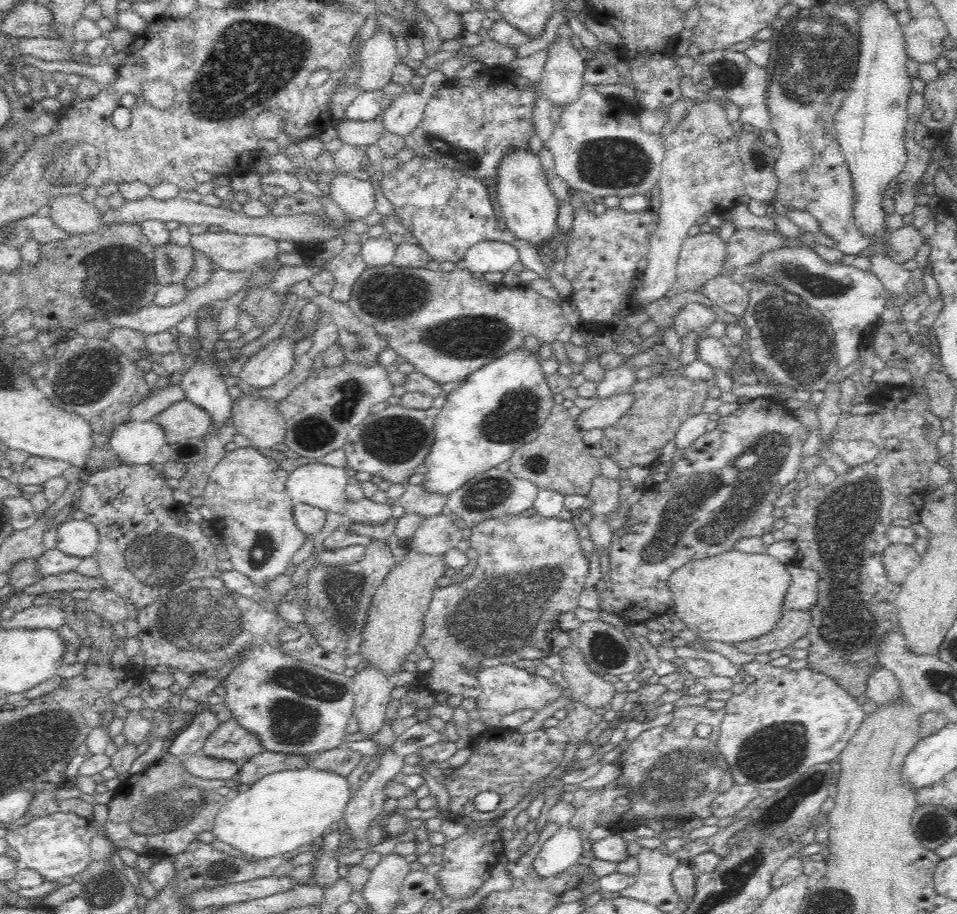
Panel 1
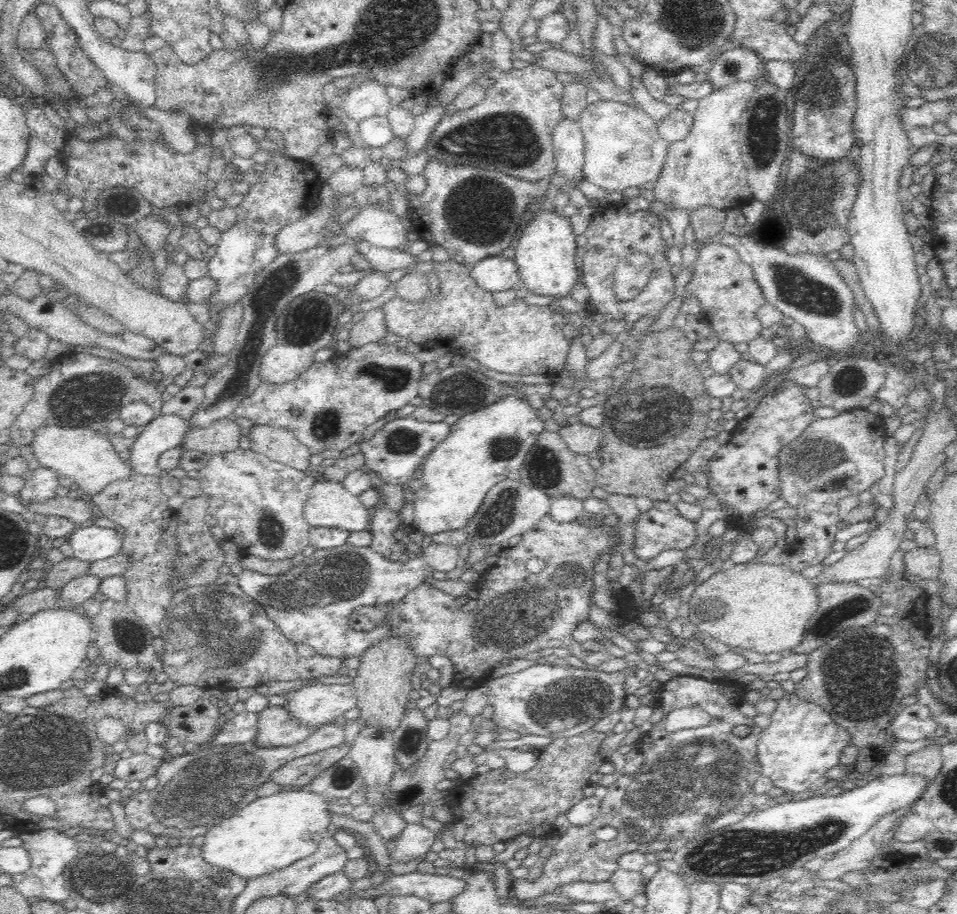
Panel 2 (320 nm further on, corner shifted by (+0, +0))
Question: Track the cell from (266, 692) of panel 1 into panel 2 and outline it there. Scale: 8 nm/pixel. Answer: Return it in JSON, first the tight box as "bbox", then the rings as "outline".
{"bbox":[285,683,357,727],"outline":[[[352,683],[344,684],[312,684],[304,686],[296,692],[288,693],[288,704],[285,708],[300,721],[300,723],[308,727],[322,727],[323,725],[330,724],[339,716],[343,716],[348,710],[357,706],[356,690]]]}

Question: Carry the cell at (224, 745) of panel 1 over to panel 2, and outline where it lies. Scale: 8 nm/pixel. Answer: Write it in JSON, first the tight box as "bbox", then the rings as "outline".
{"bbox":[255,706,320,746],"outline":[[[271,706],[258,716],[258,732],[255,744],[260,746],[292,746],[298,744],[320,730],[320,727],[308,727],[288,709]]]}

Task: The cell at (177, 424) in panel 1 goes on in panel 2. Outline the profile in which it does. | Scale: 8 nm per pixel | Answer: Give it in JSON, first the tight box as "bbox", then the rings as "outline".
{"bbox":[183,419,241,456],"outline":[[[224,419],[213,422],[208,428],[193,428],[186,432],[183,446],[207,456],[228,454],[240,449],[241,428],[236,421]]]}

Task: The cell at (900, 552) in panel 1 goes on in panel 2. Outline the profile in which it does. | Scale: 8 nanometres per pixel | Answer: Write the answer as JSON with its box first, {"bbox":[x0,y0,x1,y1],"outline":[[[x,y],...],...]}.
{"bbox":[904,546,941,580],"outline":[[[935,546],[928,548],[916,547],[904,555],[905,571],[926,580],[939,577],[941,556]]]}

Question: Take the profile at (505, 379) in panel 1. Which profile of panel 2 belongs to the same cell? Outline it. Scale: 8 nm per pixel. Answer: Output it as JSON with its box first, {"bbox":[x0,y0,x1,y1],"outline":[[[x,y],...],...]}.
{"bbox":[412,396,544,537],"outline":[[[512,396],[482,407],[478,412],[456,418],[446,440],[437,444],[424,462],[421,474],[423,486],[415,490],[412,526],[426,537],[441,532],[465,530],[480,510],[489,490],[504,479],[508,480],[510,472],[518,473],[522,469],[536,438],[544,431],[543,426],[544,421],[539,417],[538,411],[530,407],[529,401]]]}

